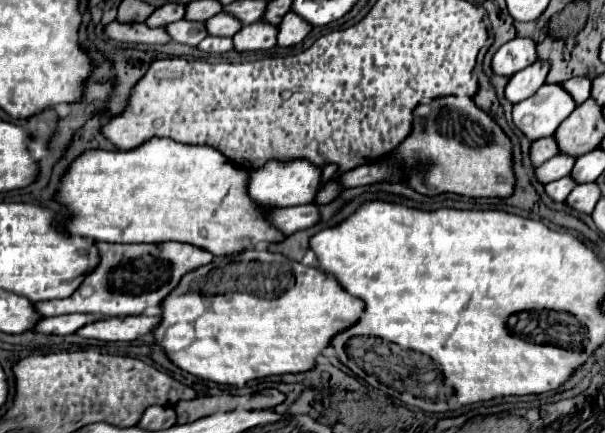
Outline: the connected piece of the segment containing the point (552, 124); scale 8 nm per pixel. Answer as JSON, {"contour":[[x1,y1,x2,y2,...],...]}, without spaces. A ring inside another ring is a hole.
{"contour":[[543,85,533,97,513,105,515,127,531,141,555,135,555,129,575,109,575,101,561,85]]}

